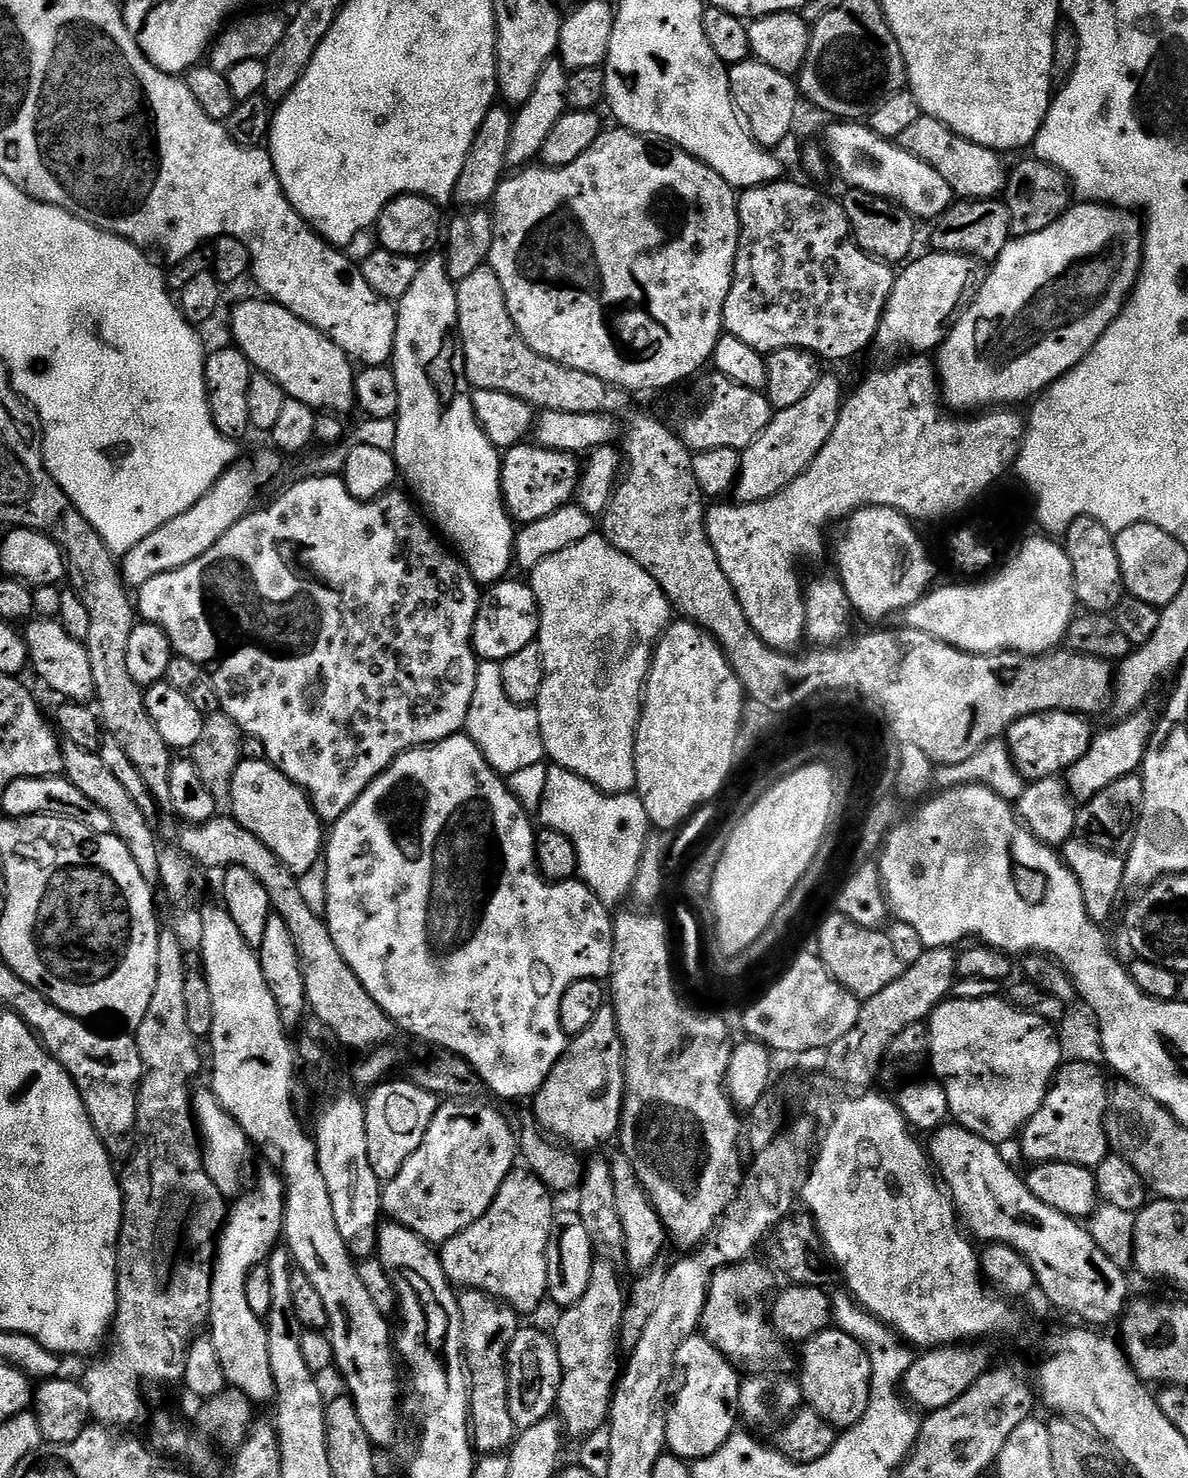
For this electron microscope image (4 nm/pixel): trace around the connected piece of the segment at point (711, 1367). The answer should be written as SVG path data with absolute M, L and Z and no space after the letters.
M702 1334L686 1338L682 1346L678 1346L676 1368L680 1385L676 1388L676 1397L665 1407L666 1414L666 1448L671 1455L685 1462L695 1462L717 1452L722 1445L737 1431L740 1415L741 1373L735 1364L731 1364L717 1348Z

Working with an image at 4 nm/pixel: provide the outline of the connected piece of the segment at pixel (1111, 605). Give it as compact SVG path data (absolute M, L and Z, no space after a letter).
M1083 516L1068 527L1062 537L1062 543L1064 551L1070 558L1070 566L1074 570L1077 605L1085 612L1112 614L1120 600L1126 596L1122 578L1122 562L1118 562L1114 533L1106 530L1106 526L1102 526L1102 522L1089 516Z

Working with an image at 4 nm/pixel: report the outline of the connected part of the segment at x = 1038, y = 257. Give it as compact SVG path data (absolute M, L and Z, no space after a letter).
M1076 202L1069 207L1062 218L1058 218L1058 222L1046 226L1046 230L1038 230L1038 234L1009 239L1000 257L991 265L992 273L989 276L987 273L983 277L974 299L959 313L947 338L938 349L938 357L940 356L940 364L938 360L938 392L943 403L947 407L948 404L952 407L949 409L953 413L976 414L981 410L991 409L993 406L1020 406L1016 404L1022 403L1023 400L1031 401L1041 395L1044 389L1049 388L1055 380L1066 375L1071 368L1078 366L1082 362L1082 358L1086 358L1086 354L1090 354L1090 350L1098 342L1098 338L1102 338L1102 334L1106 334L1110 322L1114 322L1118 318L1118 314L1124 308L1125 300L1132 294L1132 287L1140 279L1140 261L1144 258L1144 233L1141 221L1133 216L1135 215L1131 211L1123 208Z

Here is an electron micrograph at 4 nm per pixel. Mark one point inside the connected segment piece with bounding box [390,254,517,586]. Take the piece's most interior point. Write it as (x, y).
(441, 449)

